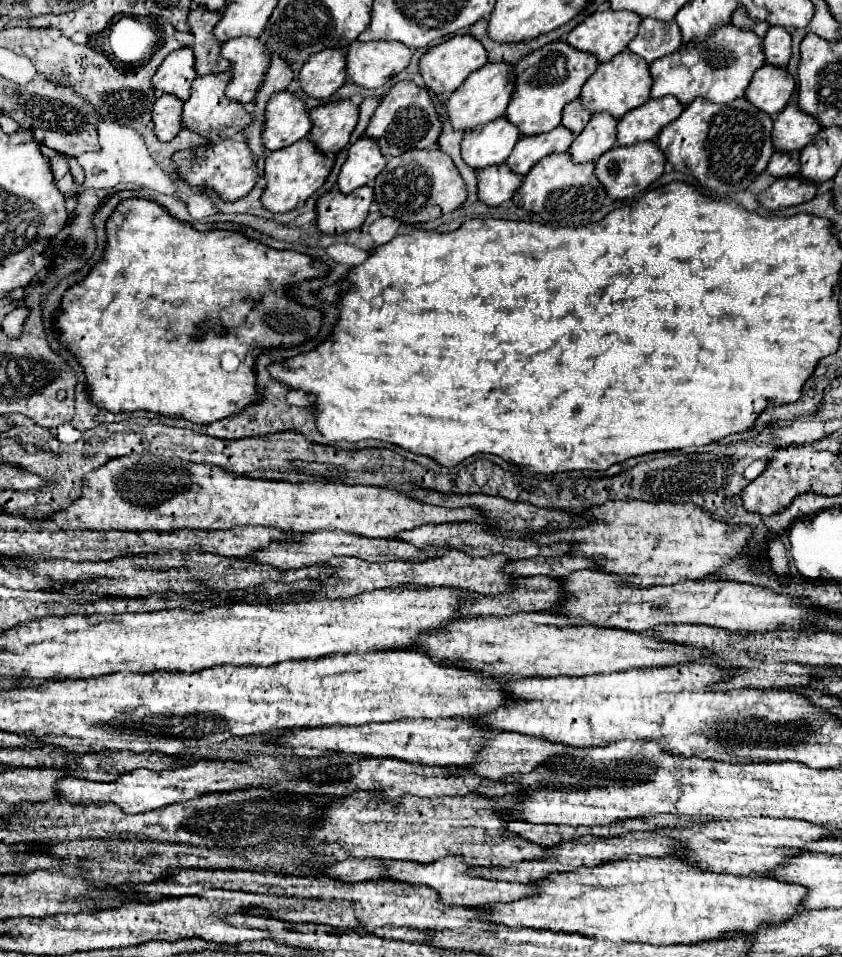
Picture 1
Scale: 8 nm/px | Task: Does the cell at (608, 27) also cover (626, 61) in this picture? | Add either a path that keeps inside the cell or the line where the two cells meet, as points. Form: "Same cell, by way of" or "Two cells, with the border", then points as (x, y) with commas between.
Two cells, with the border (599, 63), (609, 62), (610, 60), (614, 59), (614, 56), (617, 56), (618, 54), (620, 54), (620, 52), (623, 52), (625, 49), (627, 49)

